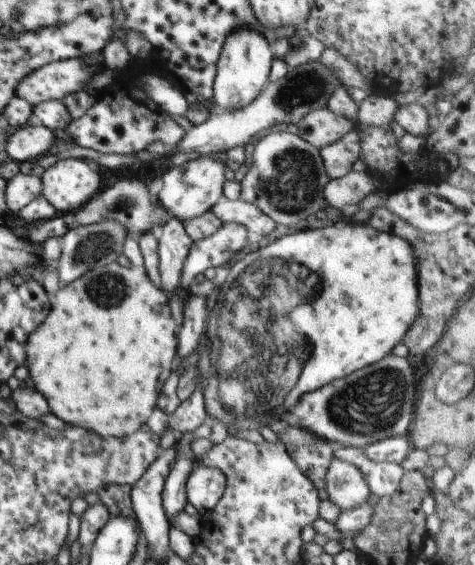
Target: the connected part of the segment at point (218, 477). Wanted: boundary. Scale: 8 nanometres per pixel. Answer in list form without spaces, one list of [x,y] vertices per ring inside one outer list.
[[[197,464],[187,480],[187,500],[200,515],[213,511],[225,492],[225,486],[225,474],[221,470]]]

